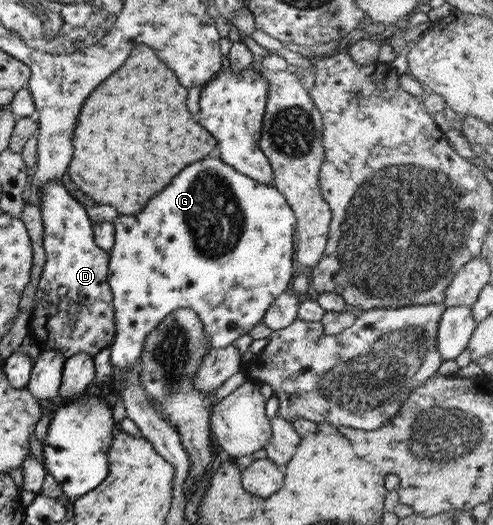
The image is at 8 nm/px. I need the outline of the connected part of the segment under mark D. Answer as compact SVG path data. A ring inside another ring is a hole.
M47 181L39 191L39 199L45 262L34 292L34 307L29 317L28 335L40 349L56 350L64 359L78 352L86 352L94 357L100 348L111 345L115 330L112 295L106 283L107 252L94 243L91 221L86 210L68 193L61 181Z

